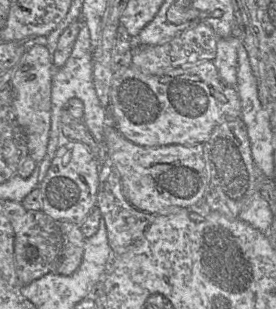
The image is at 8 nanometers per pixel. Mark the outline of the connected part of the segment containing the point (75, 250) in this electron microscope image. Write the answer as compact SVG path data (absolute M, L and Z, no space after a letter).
M58 221L58 225L63 238L63 246L56 273L71 275L82 261L86 238L82 234L80 226L72 222Z

